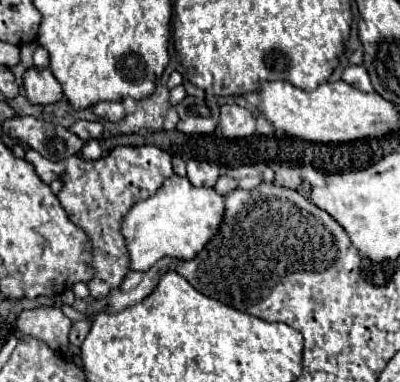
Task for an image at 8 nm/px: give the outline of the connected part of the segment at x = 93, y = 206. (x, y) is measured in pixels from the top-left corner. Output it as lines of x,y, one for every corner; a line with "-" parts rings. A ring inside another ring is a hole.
117,147
105,159
83,161
81,157
69,157
67,161
53,163
43,159
33,149
27,151
25,159
35,167
35,173
43,183
51,183
53,179
63,179
63,189
57,195
61,205
65,207
69,219
81,227
91,241
91,269
93,279
89,281
89,291
93,299
107,297
111,289
115,289
129,271
129,257
121,237
121,221
131,205
151,197
161,183
173,175
171,155
159,147

